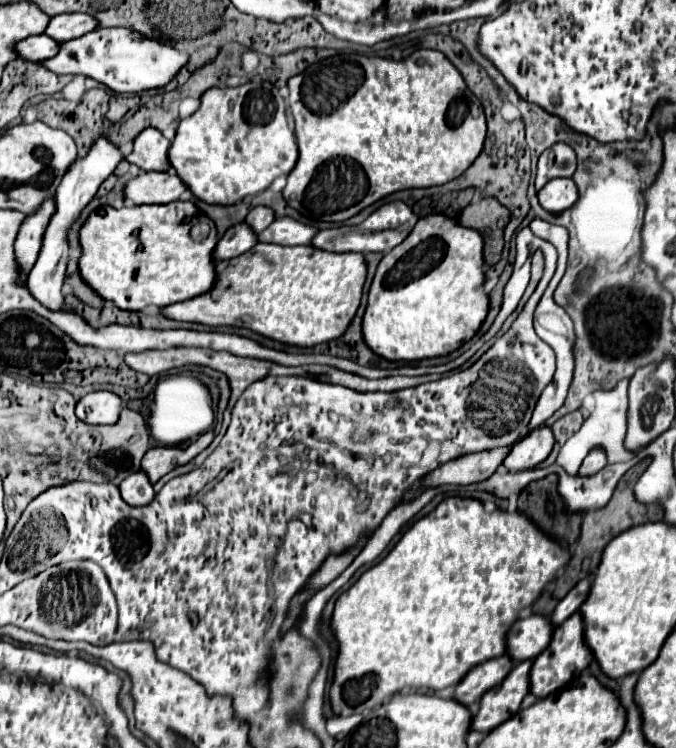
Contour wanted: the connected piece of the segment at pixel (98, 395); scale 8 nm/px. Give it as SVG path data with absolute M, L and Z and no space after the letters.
M90 392L78 400L76 416L86 424L114 424L120 406L122 400L112 392Z

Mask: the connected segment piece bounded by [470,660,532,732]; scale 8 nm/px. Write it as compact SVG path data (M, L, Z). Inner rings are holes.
M520 662L510 670L510 676L504 678L494 690L488 690L480 698L480 708L470 722L470 730L490 732L520 710L520 702L530 692L530 666L532 662Z

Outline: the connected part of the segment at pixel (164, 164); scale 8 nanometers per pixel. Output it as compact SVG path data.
M146 128L134 140L134 150L126 156L126 160L130 164L136 164L144 172L150 172L150 170L164 172L170 168L168 148L170 148L170 140L166 140L160 130Z

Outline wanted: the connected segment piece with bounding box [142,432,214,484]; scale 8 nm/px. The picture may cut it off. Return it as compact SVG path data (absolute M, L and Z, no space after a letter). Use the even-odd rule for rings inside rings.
M204 432L198 440L190 442L188 446L156 446L150 448L142 458L142 470L148 474L150 482L156 484L164 474L174 470L176 466L182 466L190 462L194 456L198 456L210 442L214 434Z

